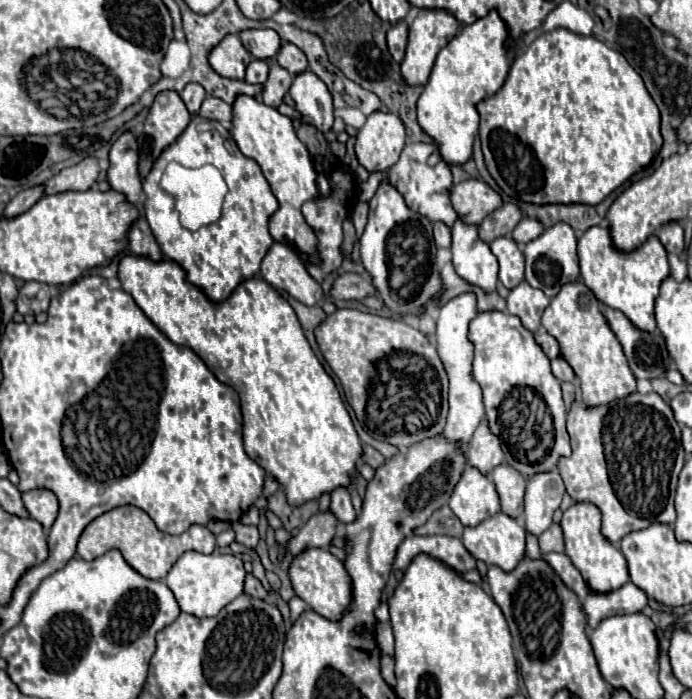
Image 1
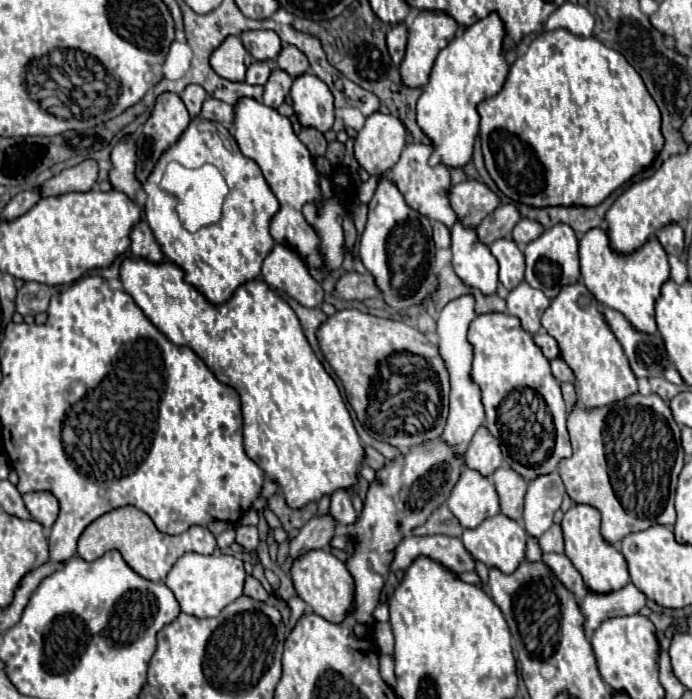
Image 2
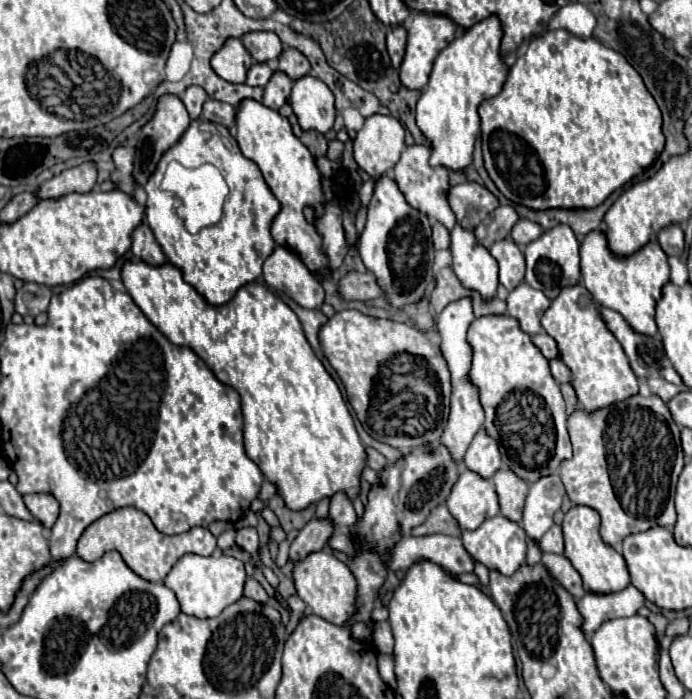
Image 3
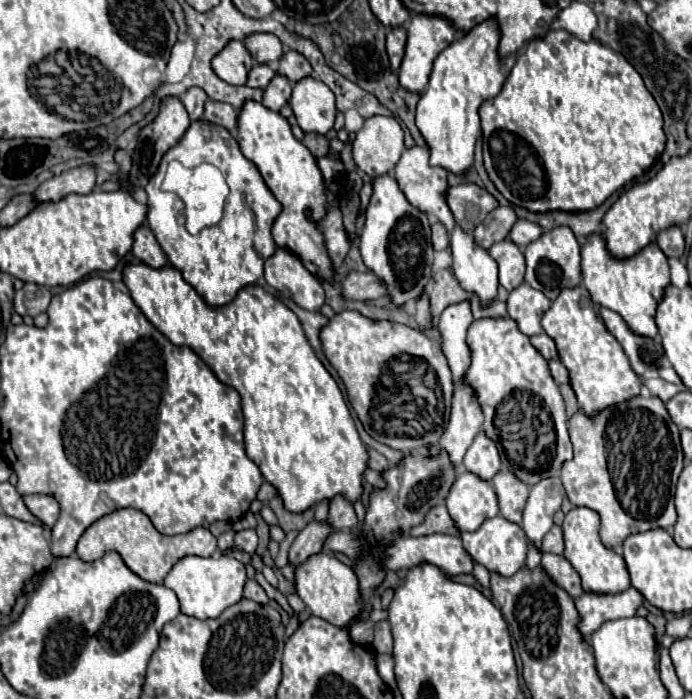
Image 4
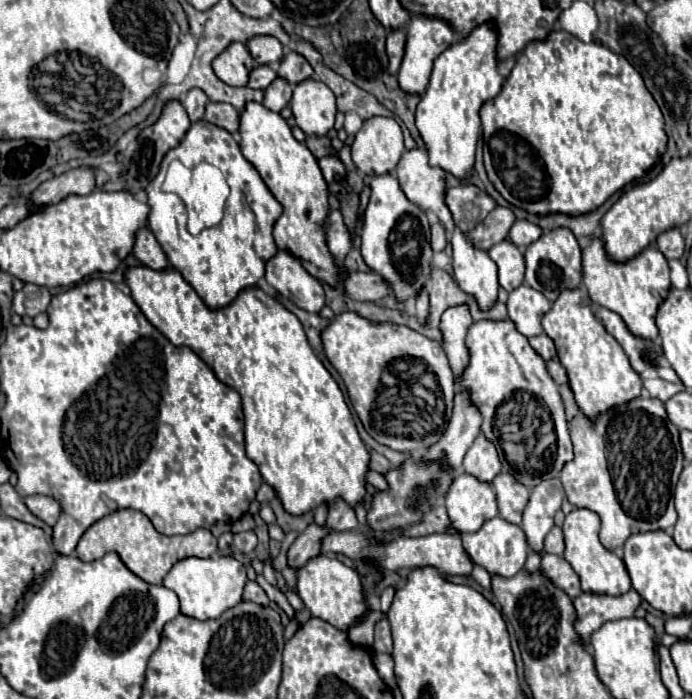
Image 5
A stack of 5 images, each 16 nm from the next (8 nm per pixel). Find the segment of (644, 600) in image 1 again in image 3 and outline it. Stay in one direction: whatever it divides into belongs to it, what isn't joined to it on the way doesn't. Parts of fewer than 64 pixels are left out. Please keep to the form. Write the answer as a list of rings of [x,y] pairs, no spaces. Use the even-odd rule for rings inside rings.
[[[628,584],[624,590],[614,594],[594,594],[588,592],[582,600],[578,600],[580,614],[584,616],[584,632],[594,632],[604,620],[616,618],[616,616],[634,616],[642,606],[646,598],[644,594]]]

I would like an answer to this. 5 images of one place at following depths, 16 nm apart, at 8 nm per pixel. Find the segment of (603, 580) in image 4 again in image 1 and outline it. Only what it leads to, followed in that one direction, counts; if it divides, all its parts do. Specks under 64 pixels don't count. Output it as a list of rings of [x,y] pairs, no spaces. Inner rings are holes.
[[[574,502],[568,510],[564,510],[560,526],[564,530],[566,554],[570,556],[574,566],[582,572],[590,590],[612,592],[612,590],[624,586],[630,580],[630,574],[628,574],[628,568],[626,568],[626,558],[612,542],[608,542],[602,536],[600,510],[592,502]]]

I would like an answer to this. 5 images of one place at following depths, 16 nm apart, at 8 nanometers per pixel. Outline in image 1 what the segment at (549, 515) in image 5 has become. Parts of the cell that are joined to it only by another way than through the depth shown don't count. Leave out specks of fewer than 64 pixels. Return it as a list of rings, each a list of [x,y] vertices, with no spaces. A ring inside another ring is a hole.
[[[556,470],[536,472],[528,478],[524,496],[524,526],[528,532],[540,536],[552,524],[552,514],[560,506],[564,492],[562,478]]]

